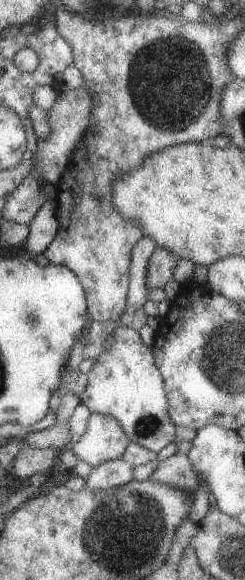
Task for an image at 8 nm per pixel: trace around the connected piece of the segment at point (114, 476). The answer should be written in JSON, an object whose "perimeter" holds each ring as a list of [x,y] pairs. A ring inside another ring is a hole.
{"perimeter":[[[114,459],[91,467],[84,477],[83,488],[86,490],[106,490],[120,486],[132,479],[133,466],[124,460]]]}

